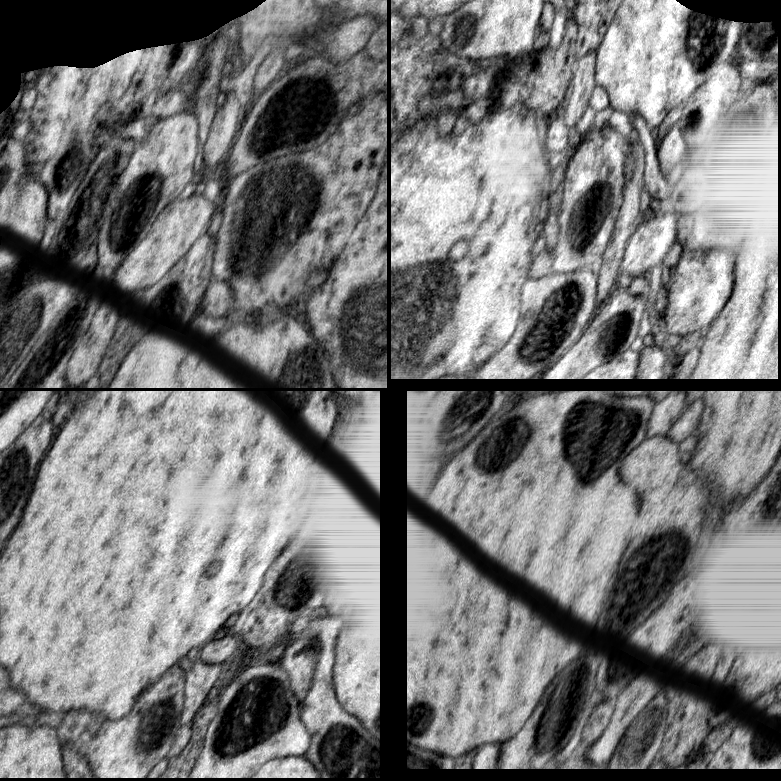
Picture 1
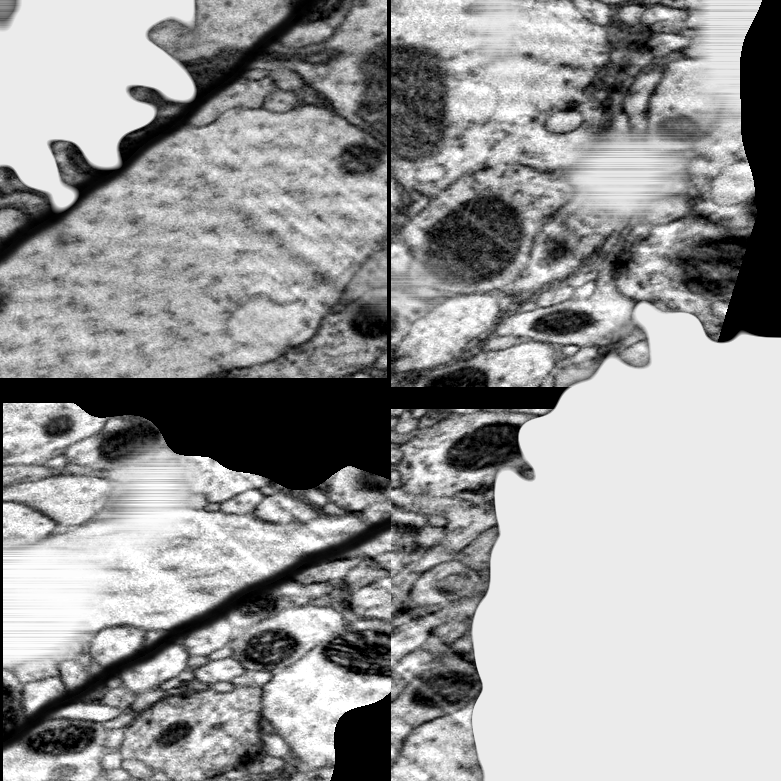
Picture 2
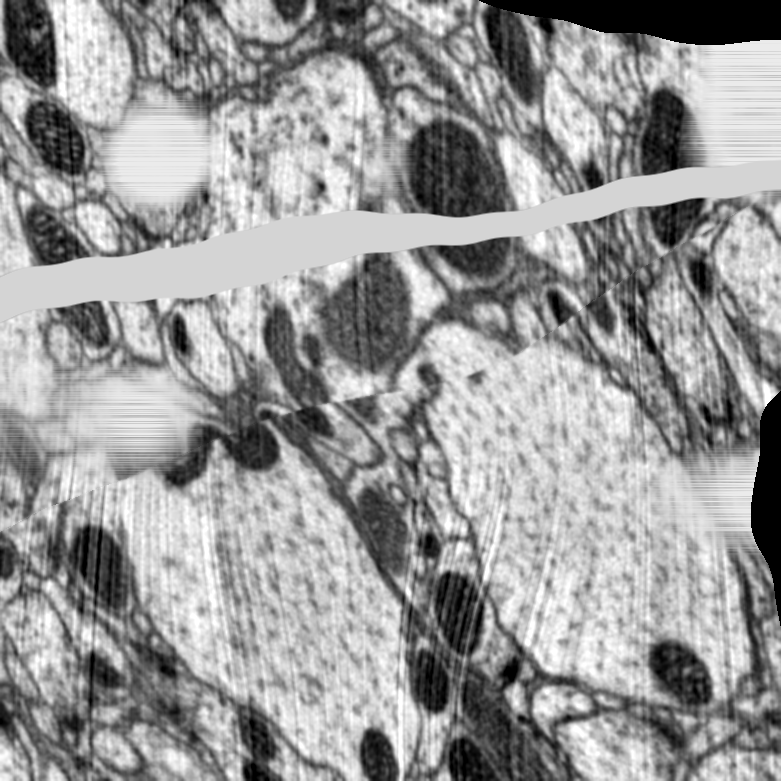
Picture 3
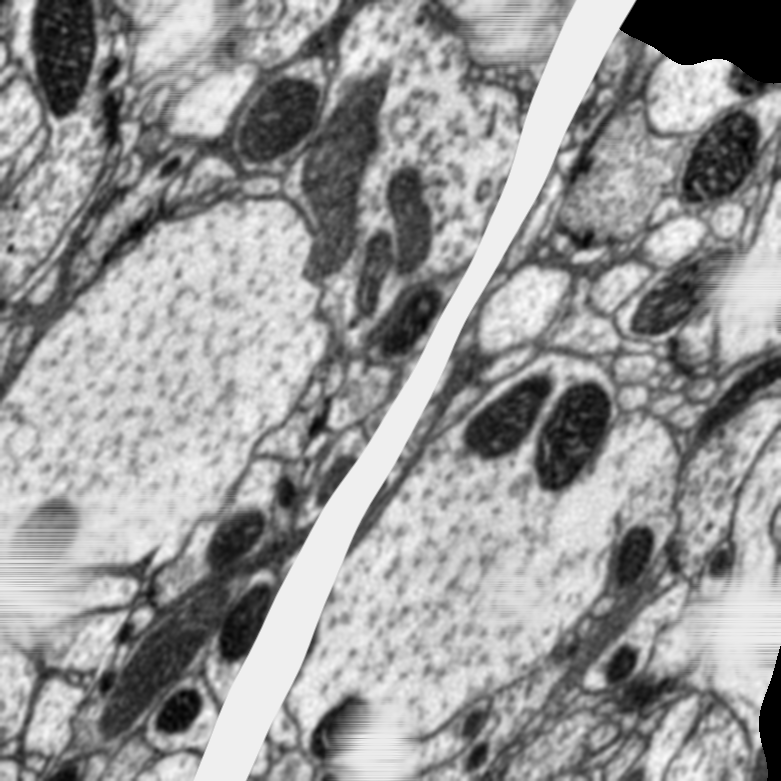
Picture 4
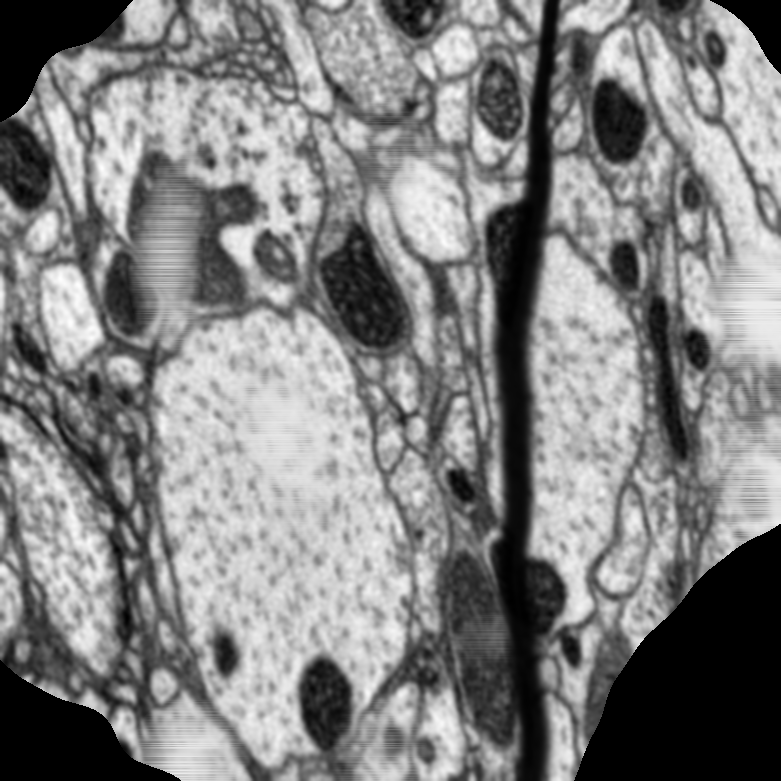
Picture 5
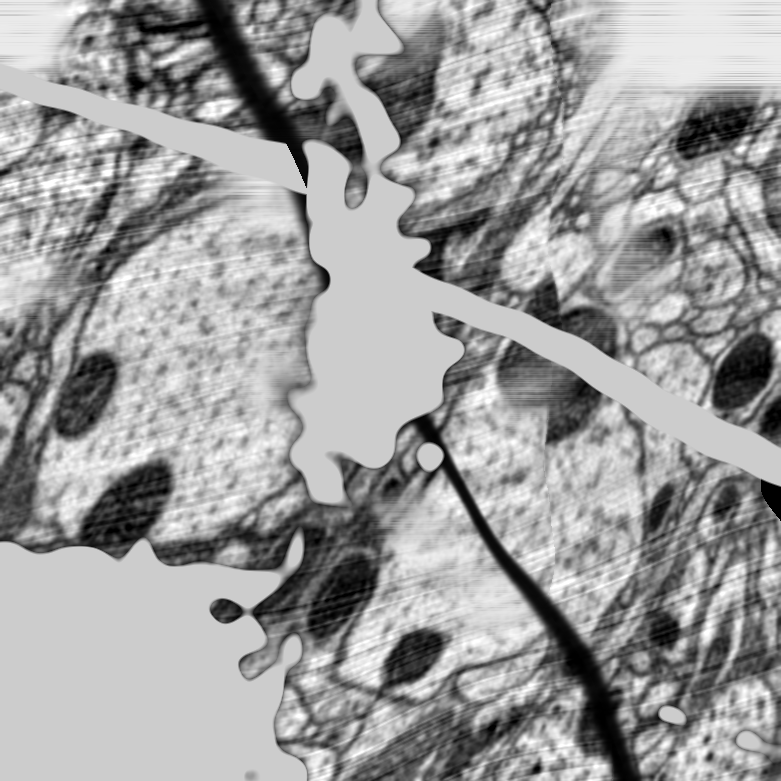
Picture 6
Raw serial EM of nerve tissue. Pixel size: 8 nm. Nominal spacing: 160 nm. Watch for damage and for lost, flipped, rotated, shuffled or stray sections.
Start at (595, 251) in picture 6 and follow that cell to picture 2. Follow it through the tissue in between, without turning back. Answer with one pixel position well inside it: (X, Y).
(68, 751)

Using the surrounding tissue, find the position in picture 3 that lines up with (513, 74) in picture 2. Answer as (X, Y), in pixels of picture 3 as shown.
(284, 187)

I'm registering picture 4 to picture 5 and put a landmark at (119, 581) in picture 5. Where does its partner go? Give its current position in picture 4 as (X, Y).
(40, 276)

